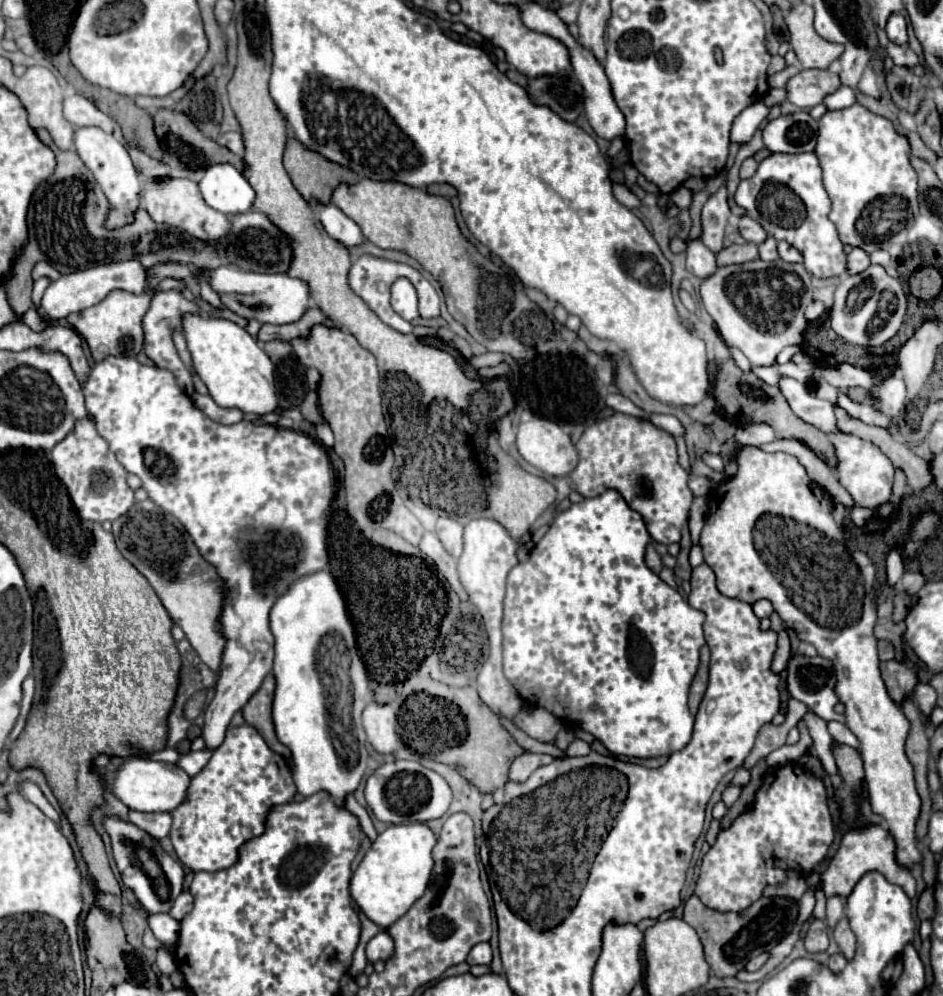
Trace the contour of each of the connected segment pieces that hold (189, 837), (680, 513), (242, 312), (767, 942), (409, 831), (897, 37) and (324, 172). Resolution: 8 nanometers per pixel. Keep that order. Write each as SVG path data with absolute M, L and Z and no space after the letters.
M247 723L239 727L231 727L225 743L211 755L203 771L191 779L185 801L171 811L173 827L169 837L179 861L191 871L221 871L231 867L239 857L239 847L247 843L249 839L263 835L265 821L271 807L283 805L289 799L293 801L295 793L297 793L297 787L291 779L289 765L285 763L283 757L279 757L267 747L267 743L257 733L257 729Z
M613 413L597 419L583 431L577 451L579 463L569 475L573 491L593 497L615 489L643 517L649 535L657 543L671 545L681 539L681 527L687 521L693 493L687 487L689 473L677 463L677 445L671 433L657 429L651 421Z
M217 267L217 269L195 269L193 277L207 281L207 285L221 297L221 303L245 319L255 319L261 325L285 325L299 321L305 311L311 307L311 291L309 285L301 279L289 275L263 275L263 273L247 273L237 271L235 267Z
M695 895L687 899L683 921L687 921L699 935L705 959L717 977L735 977L737 971L745 969L753 951L767 951L781 943L793 929L799 915L799 901L785 897L759 897L745 911L715 911L705 907Z
M425 823L389 825L377 835L349 883L351 899L373 923L383 929L389 927L389 923L401 919L401 915L405 915L405 911L409 911L409 907L423 895L433 869L431 849L435 841L433 831Z
M891 15L885 31L889 35L889 41L893 41L897 45L907 45L907 25L901 15Z
M295 137L285 147L285 169L289 171L293 185L301 195L313 203L313 199L331 199L337 183L357 183L359 175L339 163L325 159L321 153L307 149Z

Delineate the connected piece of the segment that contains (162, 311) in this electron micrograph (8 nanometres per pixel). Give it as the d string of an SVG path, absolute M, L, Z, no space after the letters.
M165 291L165 293L157 293L151 301L151 307L143 319L143 329L147 331L147 345L143 345L143 351L149 359L153 359L157 363L157 367L161 369L167 369L175 375L177 379L177 385L187 393L191 395L193 393L193 381L191 381L191 371L183 365L183 361L179 359L177 355L177 349L173 345L173 339L171 339L171 331L173 329L181 329L181 311L201 311L197 303L193 301L187 301L185 297L175 297L175 293L171 291Z

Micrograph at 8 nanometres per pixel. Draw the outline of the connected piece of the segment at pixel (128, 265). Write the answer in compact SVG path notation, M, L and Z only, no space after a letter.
M137 259L97 265L97 267L91 267L91 269L85 269L85 271L61 275L57 281L53 281L43 295L39 313L45 315L47 319L53 319L53 321L65 319L69 313L83 311L87 307L97 305L99 301L103 301L115 289L123 289L123 291L129 291L129 293L143 293L145 285L147 285L147 269Z

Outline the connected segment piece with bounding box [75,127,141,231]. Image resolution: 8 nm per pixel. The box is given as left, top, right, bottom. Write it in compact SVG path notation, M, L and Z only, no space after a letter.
M81 127L75 135L75 147L81 157L81 161L89 167L89 171L95 175L97 183L101 185L105 197L109 199L109 213L105 217L105 227L109 231L119 229L123 225L133 223L135 211L141 203L141 181L139 173L127 153L127 149L109 133L101 131L99 127Z

